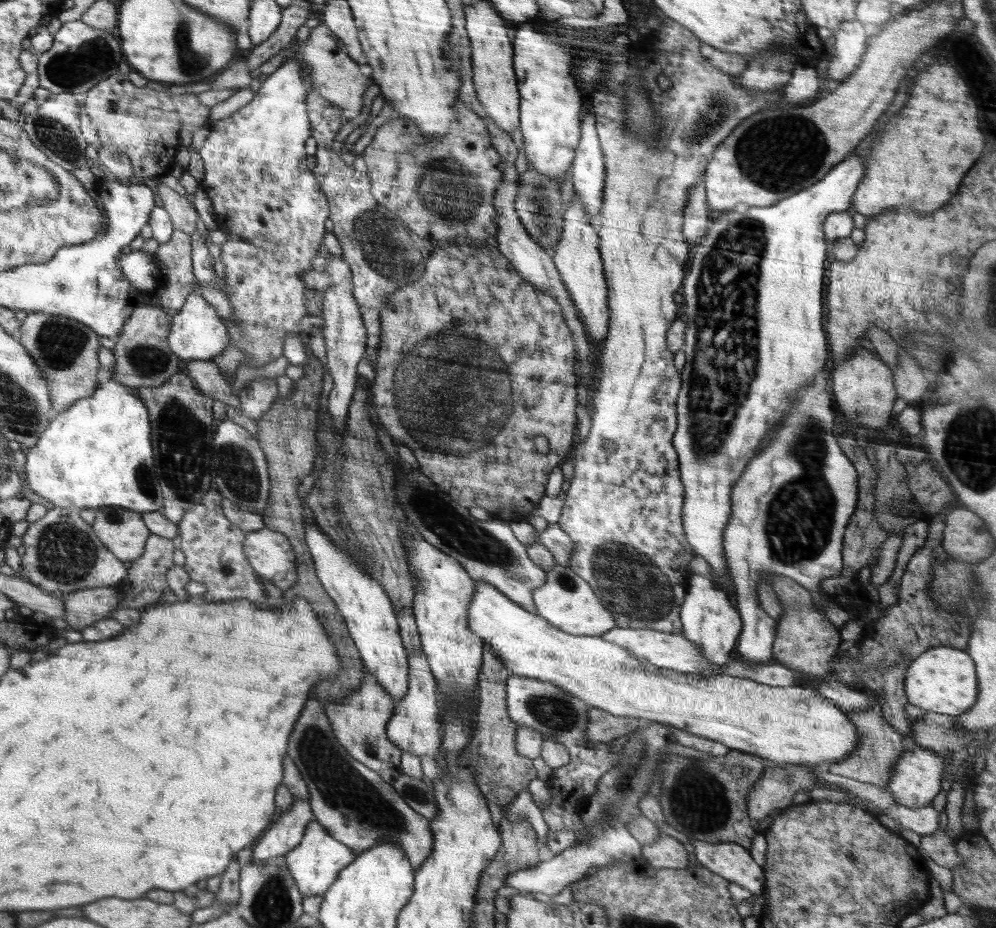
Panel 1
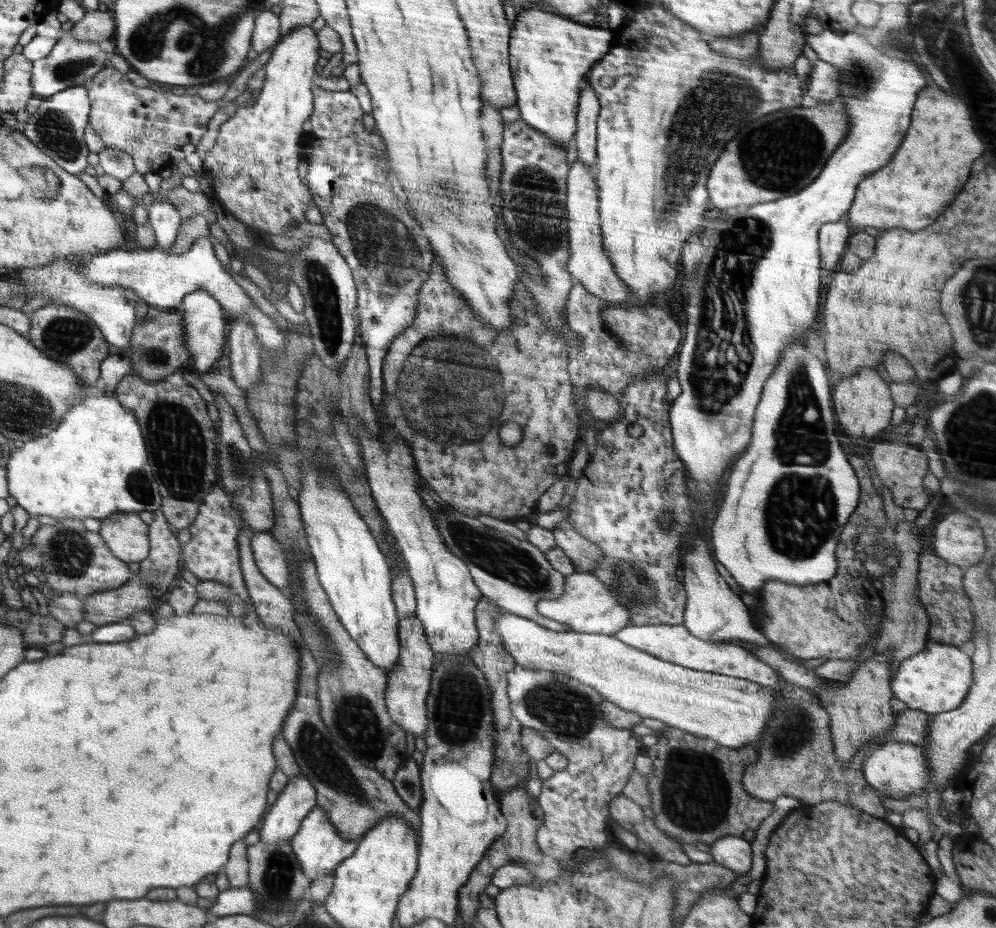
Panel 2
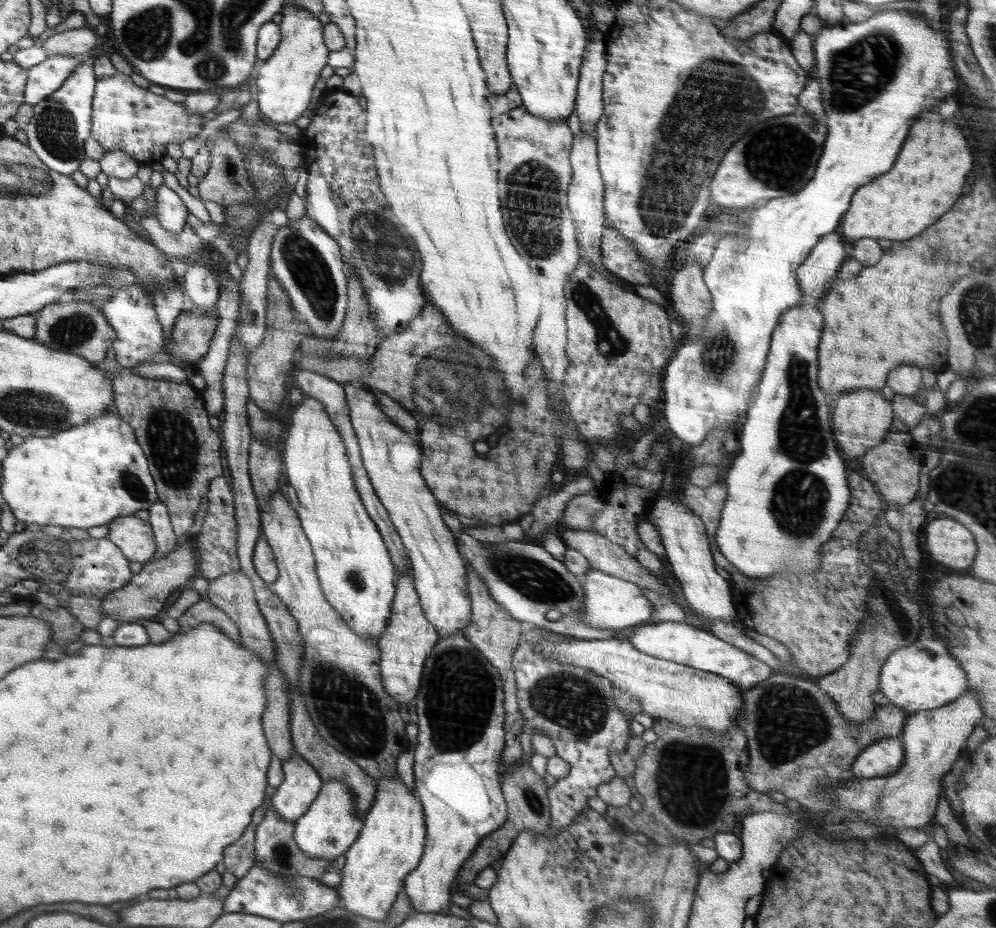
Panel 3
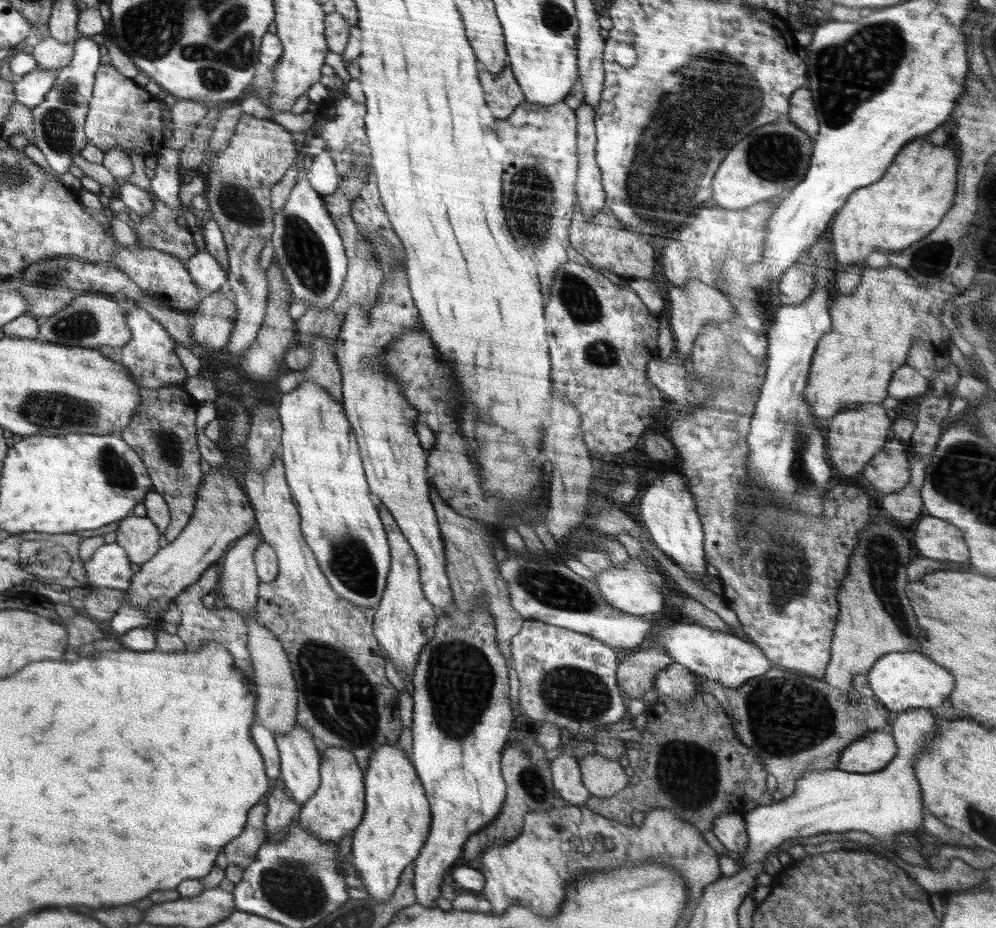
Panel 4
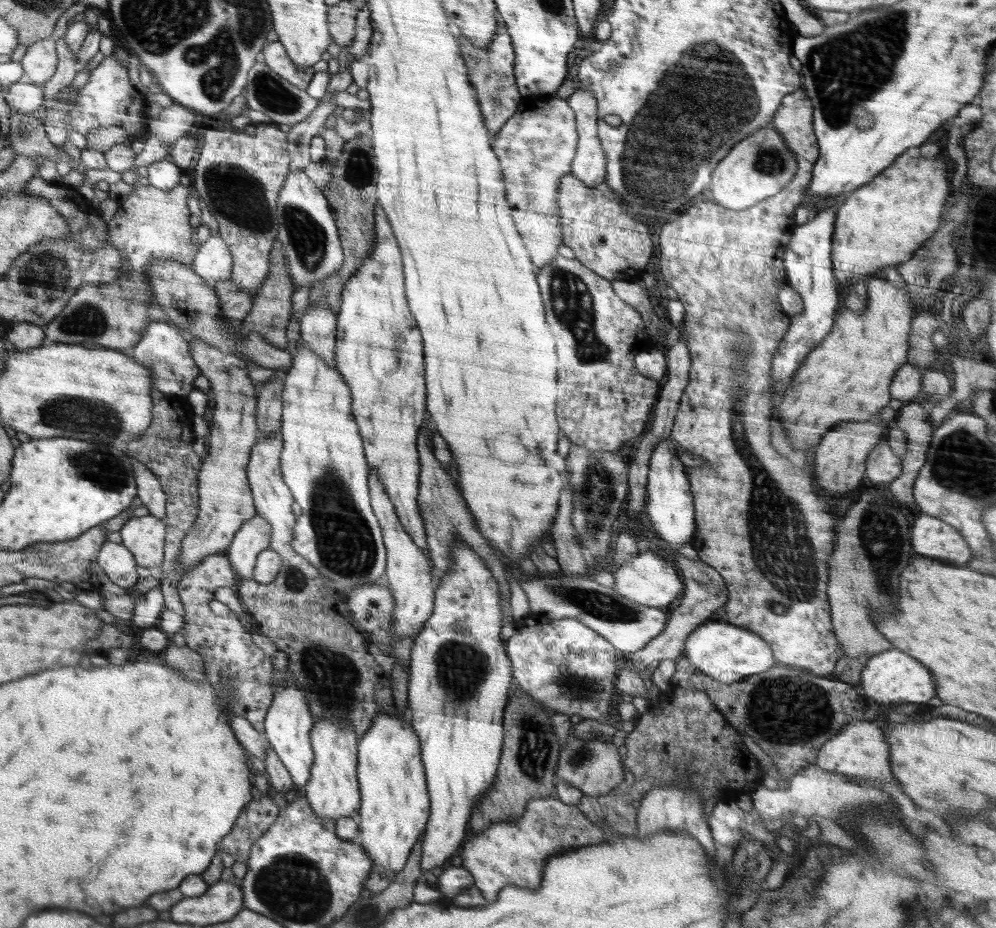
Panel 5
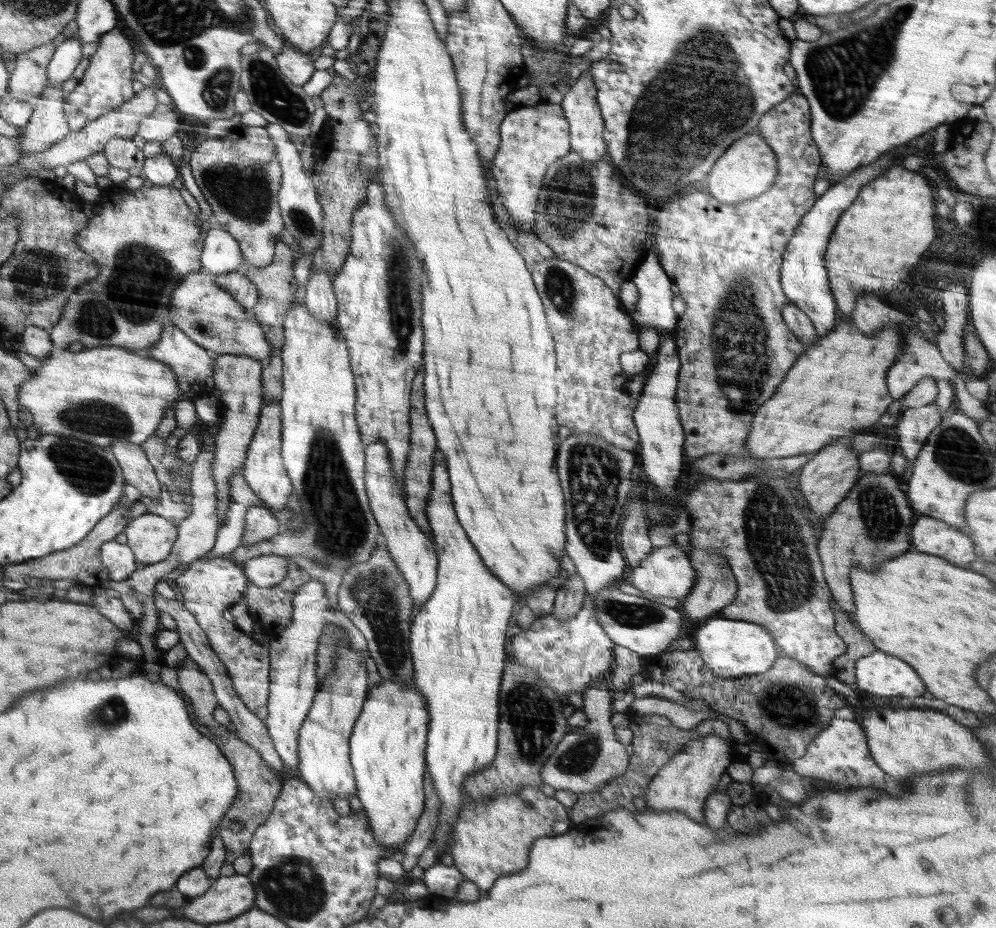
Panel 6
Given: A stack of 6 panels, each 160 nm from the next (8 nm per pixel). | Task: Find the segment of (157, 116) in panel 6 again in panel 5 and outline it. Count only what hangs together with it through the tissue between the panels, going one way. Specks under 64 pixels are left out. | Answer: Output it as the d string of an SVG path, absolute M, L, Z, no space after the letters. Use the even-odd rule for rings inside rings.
M176 102L164 107L158 118L150 120L147 124L148 138L158 138L158 140L172 145L180 137L184 137L194 126L194 120L196 120L194 112Z

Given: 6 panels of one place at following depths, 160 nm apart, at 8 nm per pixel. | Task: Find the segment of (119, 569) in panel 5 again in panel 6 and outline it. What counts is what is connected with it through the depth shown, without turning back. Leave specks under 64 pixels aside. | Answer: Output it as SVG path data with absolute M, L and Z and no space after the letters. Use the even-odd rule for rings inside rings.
M113 541L102 545L102 562L109 568L110 578L113 581L125 581L136 570L132 548L127 544L118 544Z

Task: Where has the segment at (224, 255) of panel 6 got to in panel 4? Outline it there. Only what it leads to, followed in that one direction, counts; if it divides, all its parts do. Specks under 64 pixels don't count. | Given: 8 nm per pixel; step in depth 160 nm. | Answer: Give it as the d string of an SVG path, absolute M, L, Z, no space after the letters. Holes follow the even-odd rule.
M198 251L198 254L187 260L187 267L191 277L195 280L194 284L198 287L198 294L202 299L220 291L228 281L227 272L219 260L209 252Z

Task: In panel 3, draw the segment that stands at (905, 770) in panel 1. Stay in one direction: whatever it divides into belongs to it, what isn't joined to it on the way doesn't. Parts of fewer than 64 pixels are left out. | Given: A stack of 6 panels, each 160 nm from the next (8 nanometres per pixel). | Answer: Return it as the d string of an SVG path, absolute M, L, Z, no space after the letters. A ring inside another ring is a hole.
M899 737L879 739L856 756L853 776L867 779L885 777L900 770L903 760L904 747Z

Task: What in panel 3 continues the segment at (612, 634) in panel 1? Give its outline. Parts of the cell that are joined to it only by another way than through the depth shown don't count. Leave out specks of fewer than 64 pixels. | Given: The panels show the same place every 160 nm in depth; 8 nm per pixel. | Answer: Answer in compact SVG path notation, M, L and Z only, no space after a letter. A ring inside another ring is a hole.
M645 622L632 628L624 637L634 646L635 650L644 654L722 676L744 690L752 688L759 682L766 680L770 674L774 674L774 670L764 662L756 660L747 652L739 650L728 642L723 642L707 630L689 622Z

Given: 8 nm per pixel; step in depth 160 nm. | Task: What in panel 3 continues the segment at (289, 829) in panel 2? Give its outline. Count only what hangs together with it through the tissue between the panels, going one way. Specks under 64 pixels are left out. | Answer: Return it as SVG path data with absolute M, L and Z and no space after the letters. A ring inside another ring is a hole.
M296 752L282 763L284 780L277 786L270 804L274 810L292 824L308 812L322 788L322 779L310 763Z

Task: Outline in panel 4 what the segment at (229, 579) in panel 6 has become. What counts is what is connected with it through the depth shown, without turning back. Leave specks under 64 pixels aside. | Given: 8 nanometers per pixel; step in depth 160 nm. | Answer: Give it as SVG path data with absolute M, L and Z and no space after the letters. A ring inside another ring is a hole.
M211 566L210 570L206 570L206 574L202 574L202 582L196 582L194 586L190 586L190 590L186 590L186 594L182 594L182 598L175 598L175 606L181 612L177 635L184 642L186 651L200 651L202 645L206 645L208 641L216 641L222 645L234 658L234 665L244 674L249 675L249 684L254 691L255 672L252 668L252 658L246 648L248 630L246 630L247 626L243 616L228 606L209 609L203 604L202 597L216 588L220 573L220 566Z

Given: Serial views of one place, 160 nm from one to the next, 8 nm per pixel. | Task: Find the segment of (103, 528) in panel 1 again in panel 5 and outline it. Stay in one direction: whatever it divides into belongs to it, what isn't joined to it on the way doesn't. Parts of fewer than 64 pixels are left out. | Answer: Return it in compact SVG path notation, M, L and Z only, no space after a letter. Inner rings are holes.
M154 515L132 517L119 530L122 544L133 551L138 566L153 569L164 563L167 524Z

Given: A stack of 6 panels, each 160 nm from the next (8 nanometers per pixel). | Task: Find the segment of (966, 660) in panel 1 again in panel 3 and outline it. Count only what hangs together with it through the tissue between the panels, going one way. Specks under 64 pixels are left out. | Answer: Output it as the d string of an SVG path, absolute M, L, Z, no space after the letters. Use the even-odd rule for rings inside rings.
M927 626L916 642L894 651L882 666L877 690L908 714L948 706L967 691L966 672L948 654L946 642Z

